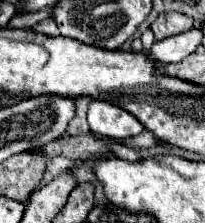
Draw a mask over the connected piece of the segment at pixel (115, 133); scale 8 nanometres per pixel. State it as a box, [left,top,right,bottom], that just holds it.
[87,103,143,139]

